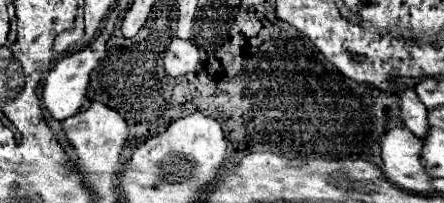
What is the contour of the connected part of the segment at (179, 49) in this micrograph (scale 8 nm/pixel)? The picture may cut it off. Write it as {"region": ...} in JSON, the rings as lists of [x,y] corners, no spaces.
{"region":[[[175,38],[169,44],[163,62],[165,62],[165,72],[169,76],[181,76],[181,74],[191,72],[191,70],[197,68],[197,64],[199,64],[199,50],[189,40]]]}

